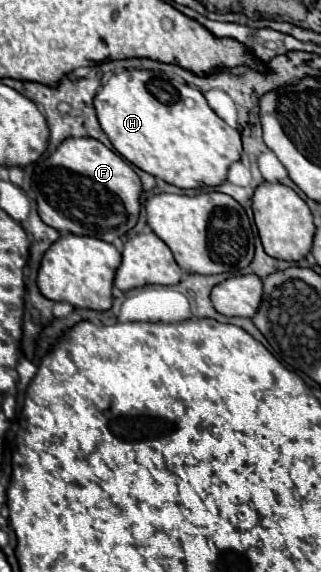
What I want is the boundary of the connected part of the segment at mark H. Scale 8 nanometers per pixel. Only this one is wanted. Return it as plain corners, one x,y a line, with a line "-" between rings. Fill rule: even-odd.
122,71
120,75
112,75
104,87
94,97
94,107
98,121
108,135
114,149
132,165
140,167
142,171
176,185
178,189
202,189
202,187
218,187
226,181
226,173
232,163
240,161
242,155
242,141
240,133
232,127
226,127
218,115
208,107
204,95
176,79
166,77
164,73
150,73
150,71
-
192,97
194,107
186,107
184,99

